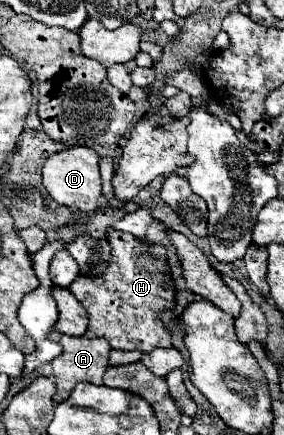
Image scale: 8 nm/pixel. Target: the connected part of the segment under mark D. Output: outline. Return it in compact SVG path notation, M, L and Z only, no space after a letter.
M75 145L63 151L53 153L43 163L43 185L47 193L61 205L67 205L71 209L91 213L101 203L101 173L99 173L99 155L91 147Z

